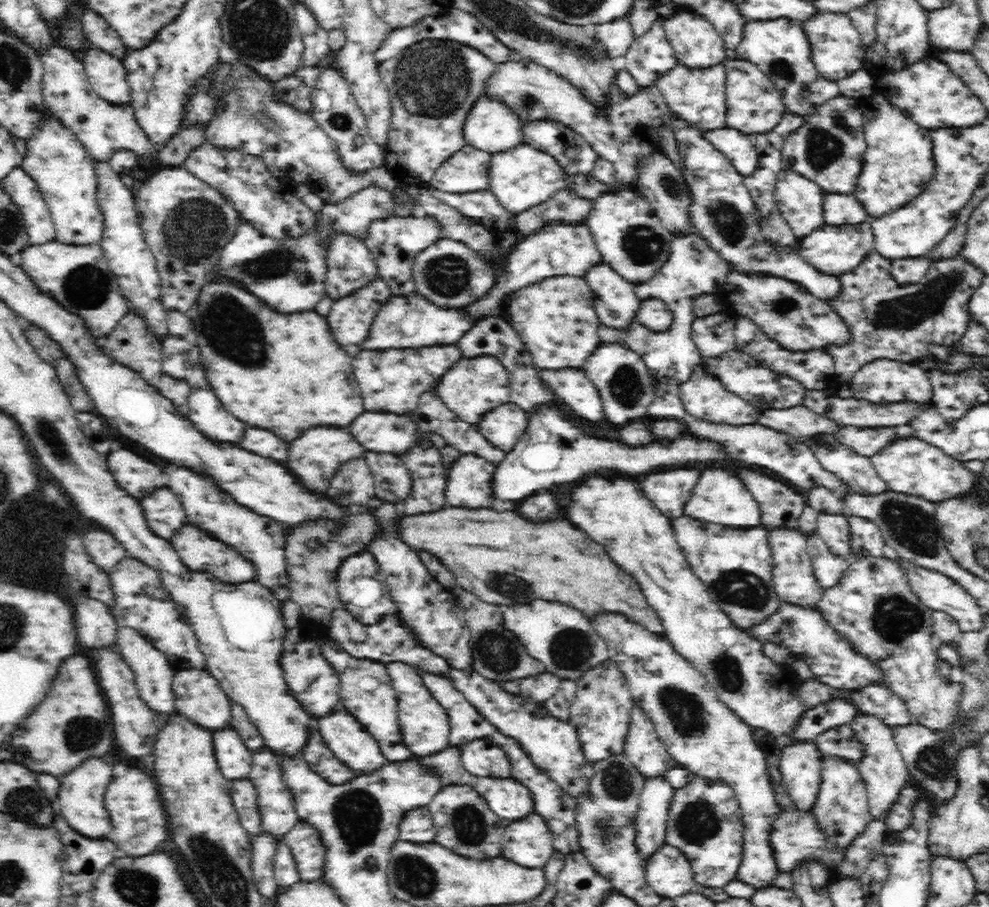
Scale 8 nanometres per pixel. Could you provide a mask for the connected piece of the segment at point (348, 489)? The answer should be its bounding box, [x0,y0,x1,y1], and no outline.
[328,458,374,504]

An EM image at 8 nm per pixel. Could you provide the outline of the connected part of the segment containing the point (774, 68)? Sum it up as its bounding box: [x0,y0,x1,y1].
[736,20,840,116]

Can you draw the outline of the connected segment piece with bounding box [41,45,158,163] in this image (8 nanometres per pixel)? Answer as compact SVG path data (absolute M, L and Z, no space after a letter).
M55 45L43 51L41 55L44 65L42 96L47 111L61 126L73 132L92 158L99 162L108 161L118 149L132 149L142 160L146 159L149 163L152 158L158 156L158 148L153 148L151 142L145 138L131 105L113 105L96 94L79 54Z

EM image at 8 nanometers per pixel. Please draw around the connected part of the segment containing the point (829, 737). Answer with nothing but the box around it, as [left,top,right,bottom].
[812,724,865,762]

